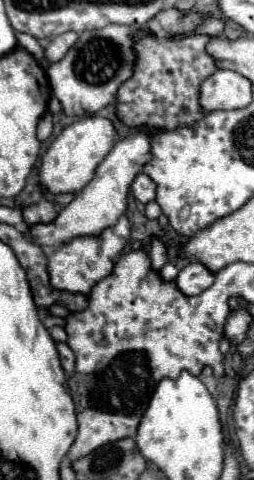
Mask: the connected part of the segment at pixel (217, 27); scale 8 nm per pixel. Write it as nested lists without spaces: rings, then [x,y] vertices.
[[[207,19],[205,23],[201,23],[191,35],[221,35],[223,33],[223,29],[225,29],[225,25],[223,25],[223,21],[219,21],[219,19]]]

